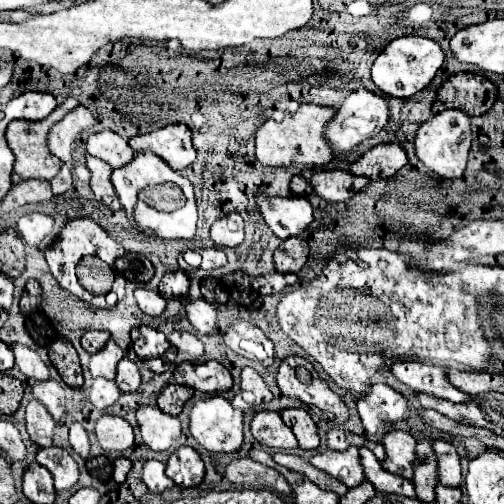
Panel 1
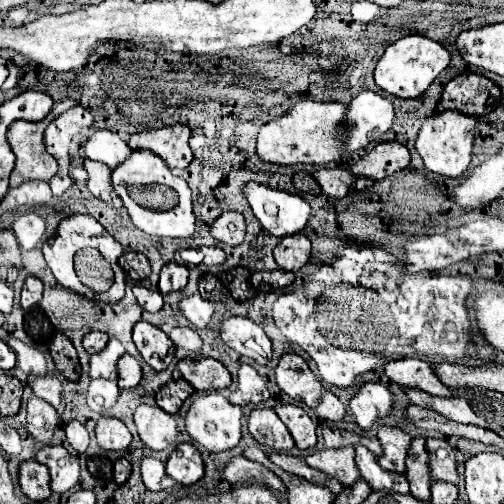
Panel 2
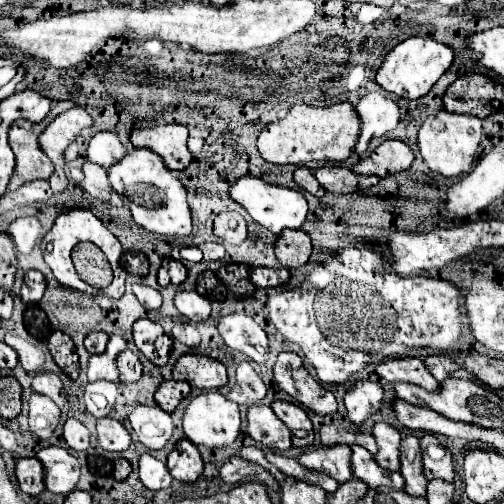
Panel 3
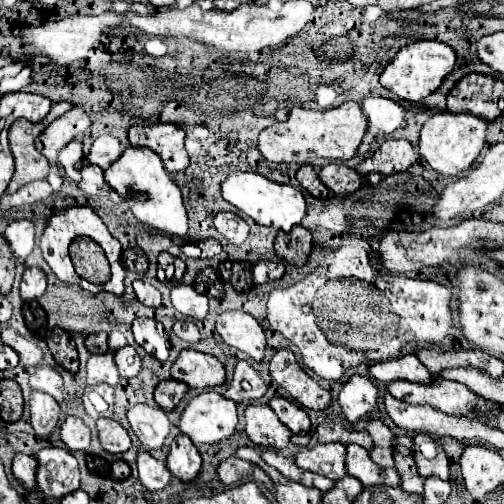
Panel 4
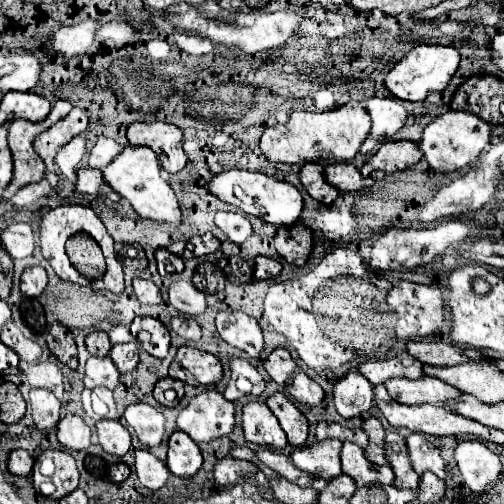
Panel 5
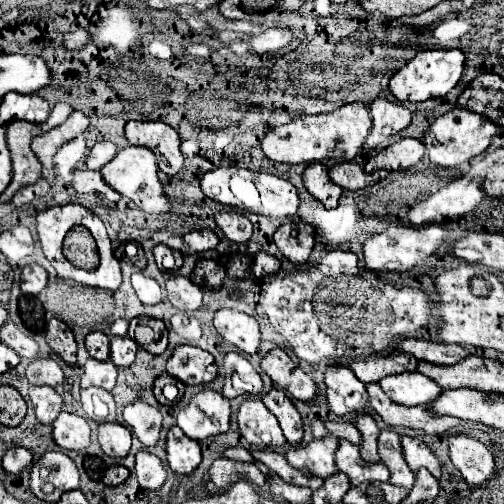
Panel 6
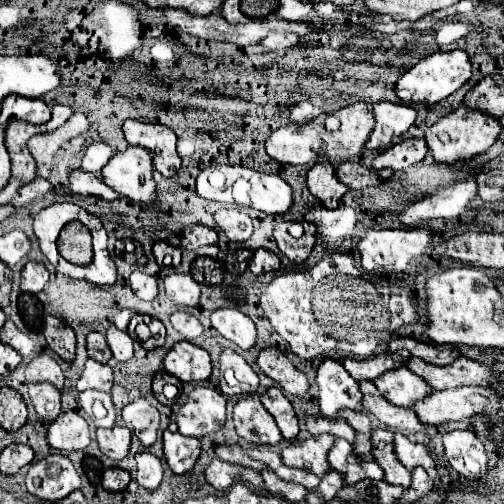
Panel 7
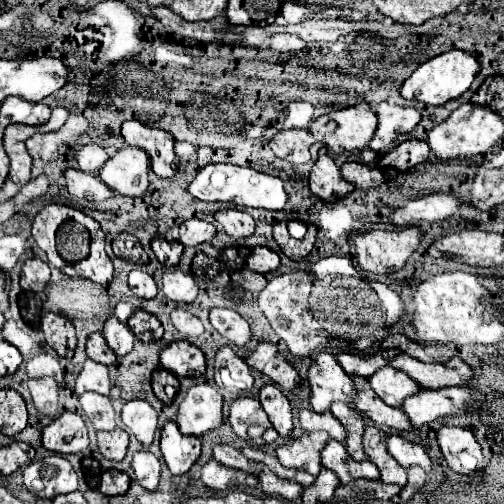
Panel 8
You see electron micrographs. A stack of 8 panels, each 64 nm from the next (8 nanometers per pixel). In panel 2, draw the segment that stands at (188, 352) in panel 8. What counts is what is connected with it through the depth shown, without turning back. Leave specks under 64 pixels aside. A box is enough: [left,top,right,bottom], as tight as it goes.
[174,358,230,390]

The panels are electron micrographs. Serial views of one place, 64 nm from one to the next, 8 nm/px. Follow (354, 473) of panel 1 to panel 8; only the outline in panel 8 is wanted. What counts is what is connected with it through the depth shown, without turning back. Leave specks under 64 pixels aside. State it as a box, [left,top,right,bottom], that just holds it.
[276,430,330,476]

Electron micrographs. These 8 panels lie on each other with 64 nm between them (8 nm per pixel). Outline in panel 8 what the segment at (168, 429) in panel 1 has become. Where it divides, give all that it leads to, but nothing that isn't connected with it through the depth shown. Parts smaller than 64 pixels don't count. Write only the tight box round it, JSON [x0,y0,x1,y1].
[122,400,158,446]

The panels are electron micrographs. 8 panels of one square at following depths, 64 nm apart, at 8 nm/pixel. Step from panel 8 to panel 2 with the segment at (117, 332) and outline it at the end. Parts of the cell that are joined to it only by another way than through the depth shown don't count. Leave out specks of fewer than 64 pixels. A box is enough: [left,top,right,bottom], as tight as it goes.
[118,354,142,388]

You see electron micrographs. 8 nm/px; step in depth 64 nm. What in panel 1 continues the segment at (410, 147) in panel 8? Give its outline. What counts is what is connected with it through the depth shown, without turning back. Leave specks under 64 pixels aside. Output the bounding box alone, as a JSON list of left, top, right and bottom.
[350,144,408,180]

